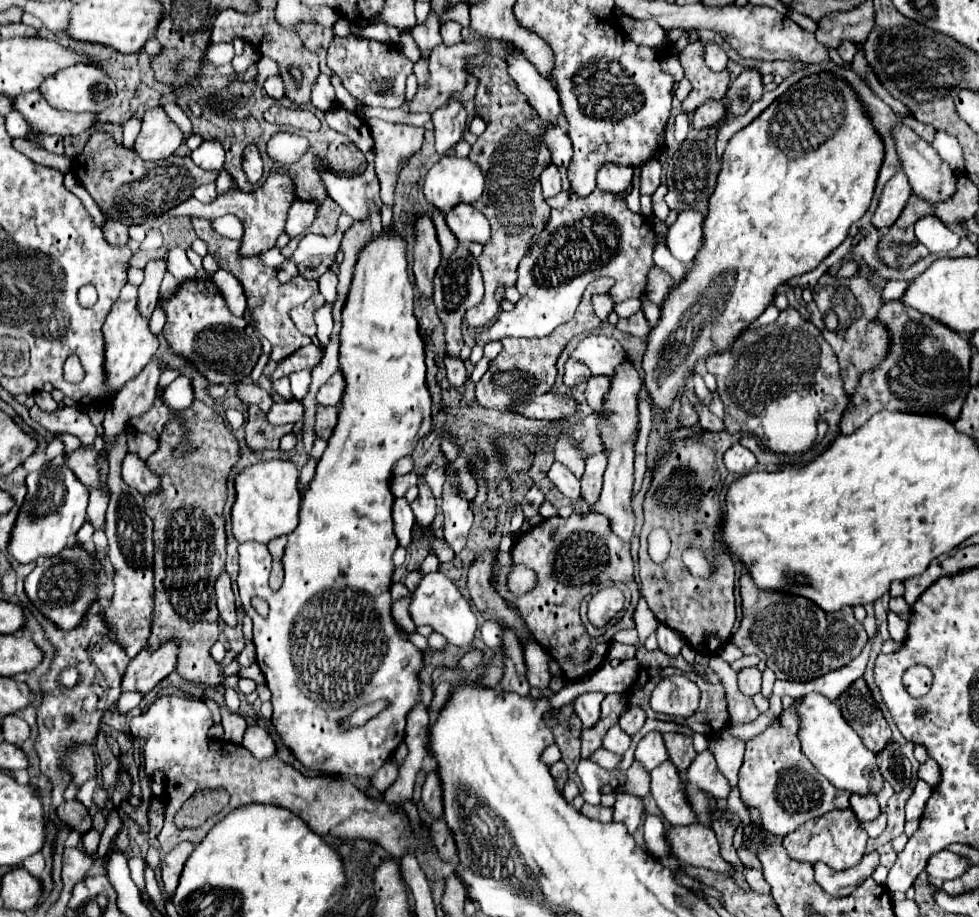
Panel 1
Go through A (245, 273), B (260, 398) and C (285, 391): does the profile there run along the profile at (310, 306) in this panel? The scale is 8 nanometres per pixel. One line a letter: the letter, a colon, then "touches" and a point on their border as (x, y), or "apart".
A: touches (292, 318)
B: apart
C: apart

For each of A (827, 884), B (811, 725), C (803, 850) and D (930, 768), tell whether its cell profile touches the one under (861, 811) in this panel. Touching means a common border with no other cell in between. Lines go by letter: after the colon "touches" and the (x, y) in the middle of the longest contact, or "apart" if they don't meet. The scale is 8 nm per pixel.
A: apart
B: touches (864, 793)
C: touches (854, 814)
D: apart

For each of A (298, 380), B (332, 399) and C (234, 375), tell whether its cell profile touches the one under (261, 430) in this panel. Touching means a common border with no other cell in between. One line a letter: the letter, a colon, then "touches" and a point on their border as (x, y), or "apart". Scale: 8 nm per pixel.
A: apart
B: apart
C: apart

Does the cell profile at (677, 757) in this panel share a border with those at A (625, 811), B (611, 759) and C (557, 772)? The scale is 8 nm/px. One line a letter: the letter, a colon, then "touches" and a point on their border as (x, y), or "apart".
A: apart
B: apart
C: apart

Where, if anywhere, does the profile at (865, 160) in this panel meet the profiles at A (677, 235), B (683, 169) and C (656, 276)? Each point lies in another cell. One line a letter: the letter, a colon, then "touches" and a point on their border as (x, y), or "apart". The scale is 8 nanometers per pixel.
A: touches (702, 241)
B: touches (714, 188)
C: touches (667, 293)

